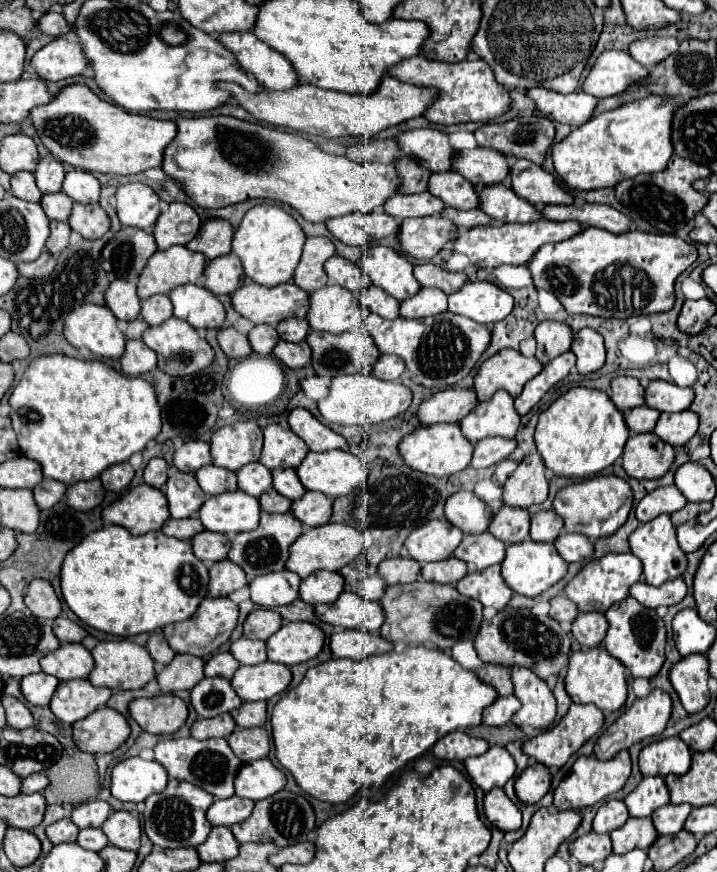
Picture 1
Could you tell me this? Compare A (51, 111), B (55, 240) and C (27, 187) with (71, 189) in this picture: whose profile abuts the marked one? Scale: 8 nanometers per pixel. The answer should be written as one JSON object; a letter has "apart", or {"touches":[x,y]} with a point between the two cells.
{"A":{"touches":[79,168]},"B":"apart","C":"apart"}

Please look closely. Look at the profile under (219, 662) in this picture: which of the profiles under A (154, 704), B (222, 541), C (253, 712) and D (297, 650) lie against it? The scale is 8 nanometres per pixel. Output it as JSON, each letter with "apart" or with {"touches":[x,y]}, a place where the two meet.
{"A":"apart","B":"apart","C":"apart","D":"apart"}

